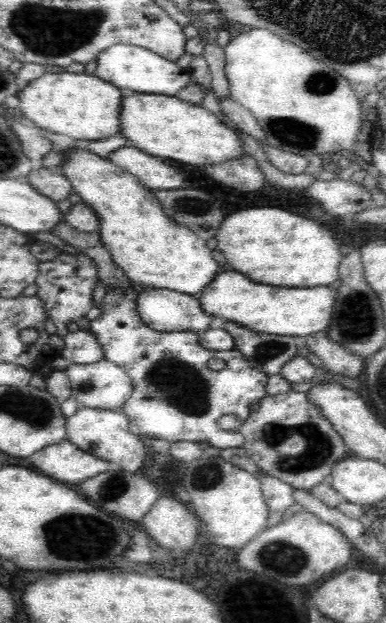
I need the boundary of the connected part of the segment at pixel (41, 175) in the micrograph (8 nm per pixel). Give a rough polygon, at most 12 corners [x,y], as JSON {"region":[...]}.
{"region":[[34,169],[25,179],[54,202],[70,196],[60,171]]}

